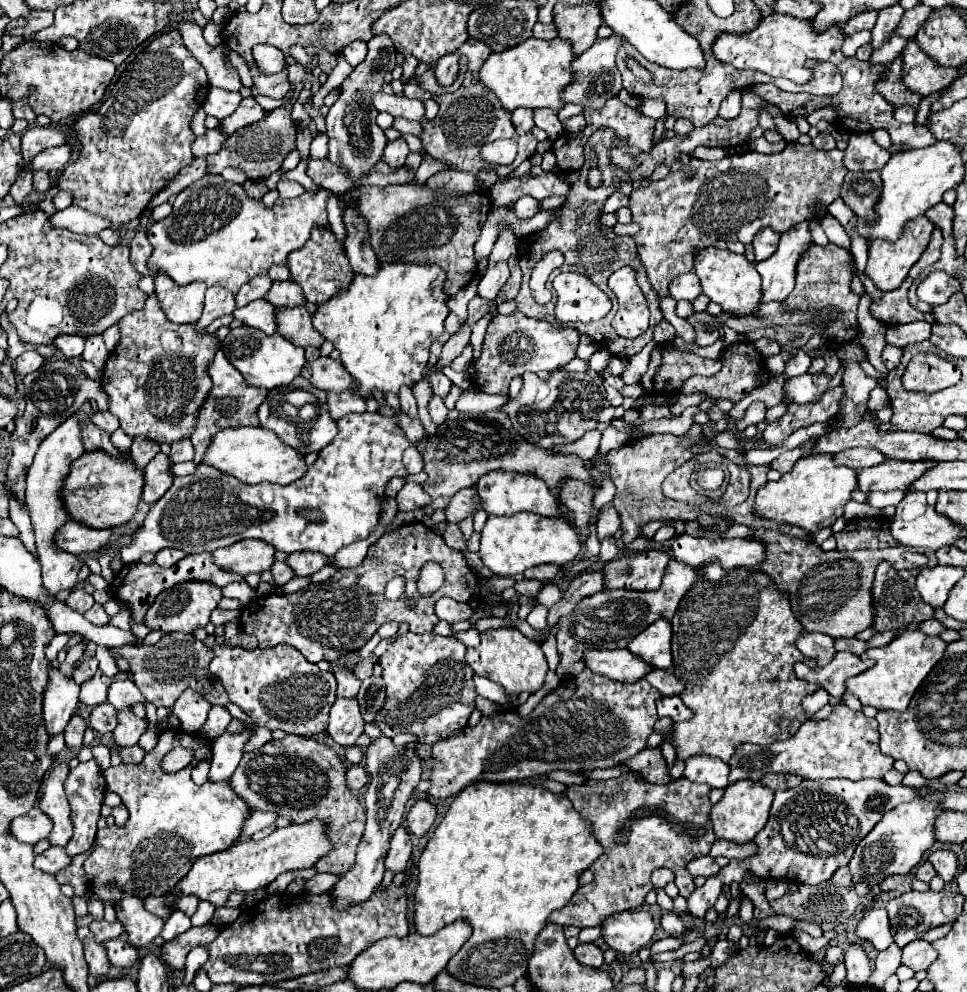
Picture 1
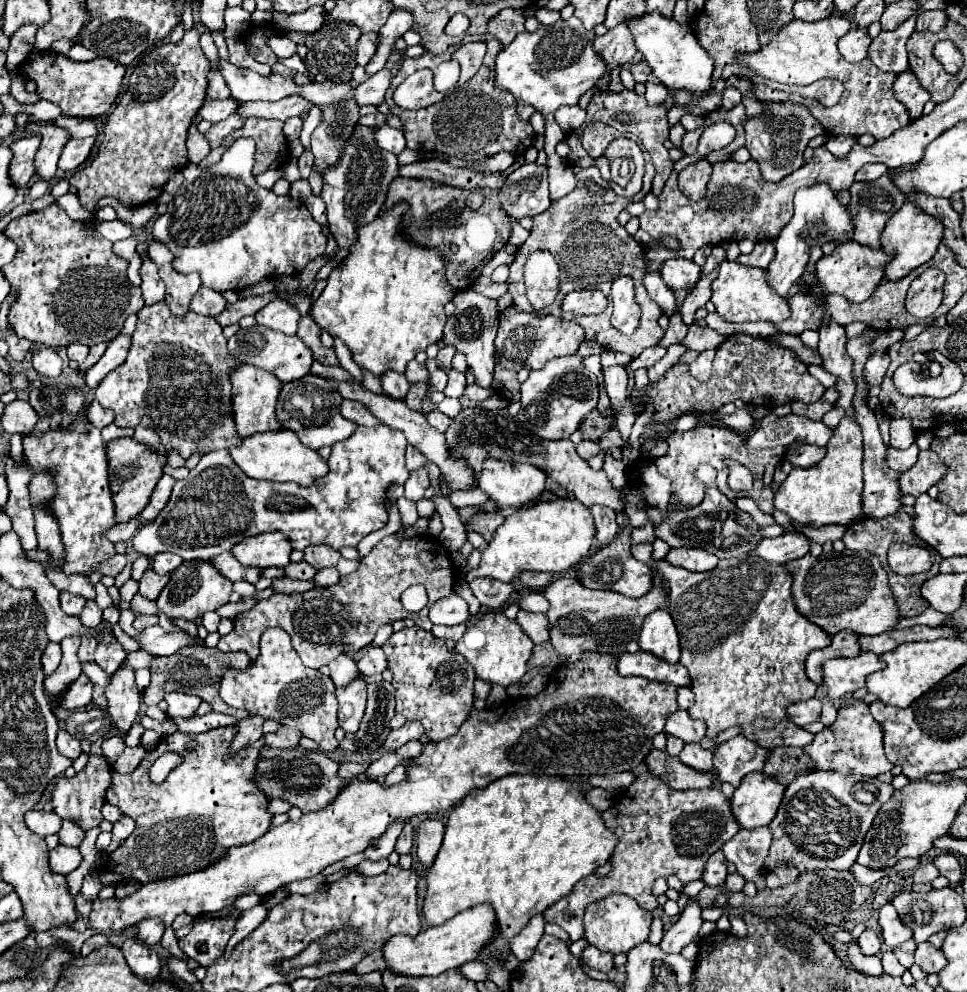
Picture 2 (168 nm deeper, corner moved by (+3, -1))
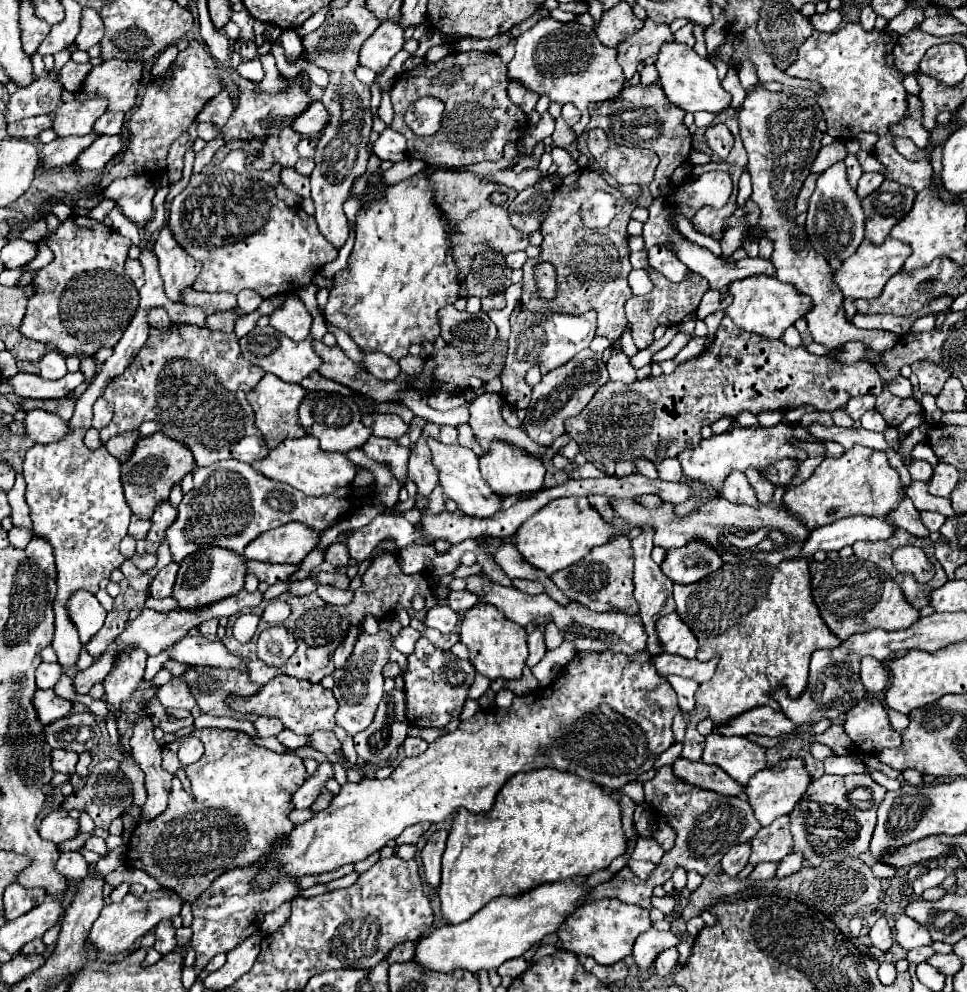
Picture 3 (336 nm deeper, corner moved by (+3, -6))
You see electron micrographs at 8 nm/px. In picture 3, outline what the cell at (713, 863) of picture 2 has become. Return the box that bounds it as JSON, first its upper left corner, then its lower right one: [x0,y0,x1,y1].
[721,844,751,876]

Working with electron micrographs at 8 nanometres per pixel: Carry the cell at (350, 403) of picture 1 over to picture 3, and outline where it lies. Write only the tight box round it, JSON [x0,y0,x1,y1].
[361,412,407,438]

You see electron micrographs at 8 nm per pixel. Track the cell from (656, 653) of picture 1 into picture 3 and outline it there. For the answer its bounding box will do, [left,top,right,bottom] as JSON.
[657,612,697,658]

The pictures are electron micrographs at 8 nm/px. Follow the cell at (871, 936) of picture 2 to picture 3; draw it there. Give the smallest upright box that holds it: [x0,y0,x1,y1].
[869,916,895,950]

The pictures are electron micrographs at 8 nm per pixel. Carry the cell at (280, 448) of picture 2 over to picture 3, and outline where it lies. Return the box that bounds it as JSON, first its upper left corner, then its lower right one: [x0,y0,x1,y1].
[251,436,355,496]

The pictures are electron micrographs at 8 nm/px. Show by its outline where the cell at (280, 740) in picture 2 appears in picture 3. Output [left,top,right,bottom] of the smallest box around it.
[309,730,341,754]

